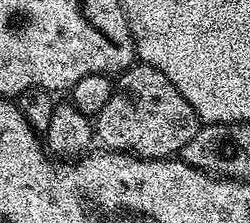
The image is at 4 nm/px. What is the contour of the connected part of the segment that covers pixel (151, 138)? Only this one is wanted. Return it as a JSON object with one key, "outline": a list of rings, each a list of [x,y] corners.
{"outline":[[[140,62],[120,73],[113,85],[111,99],[107,106],[95,118],[95,136],[100,147],[111,152],[129,152],[132,156],[141,156],[144,160],[164,160],[176,157],[195,138],[201,128],[201,119],[195,114],[191,102],[179,94],[179,90],[159,70]]]}

